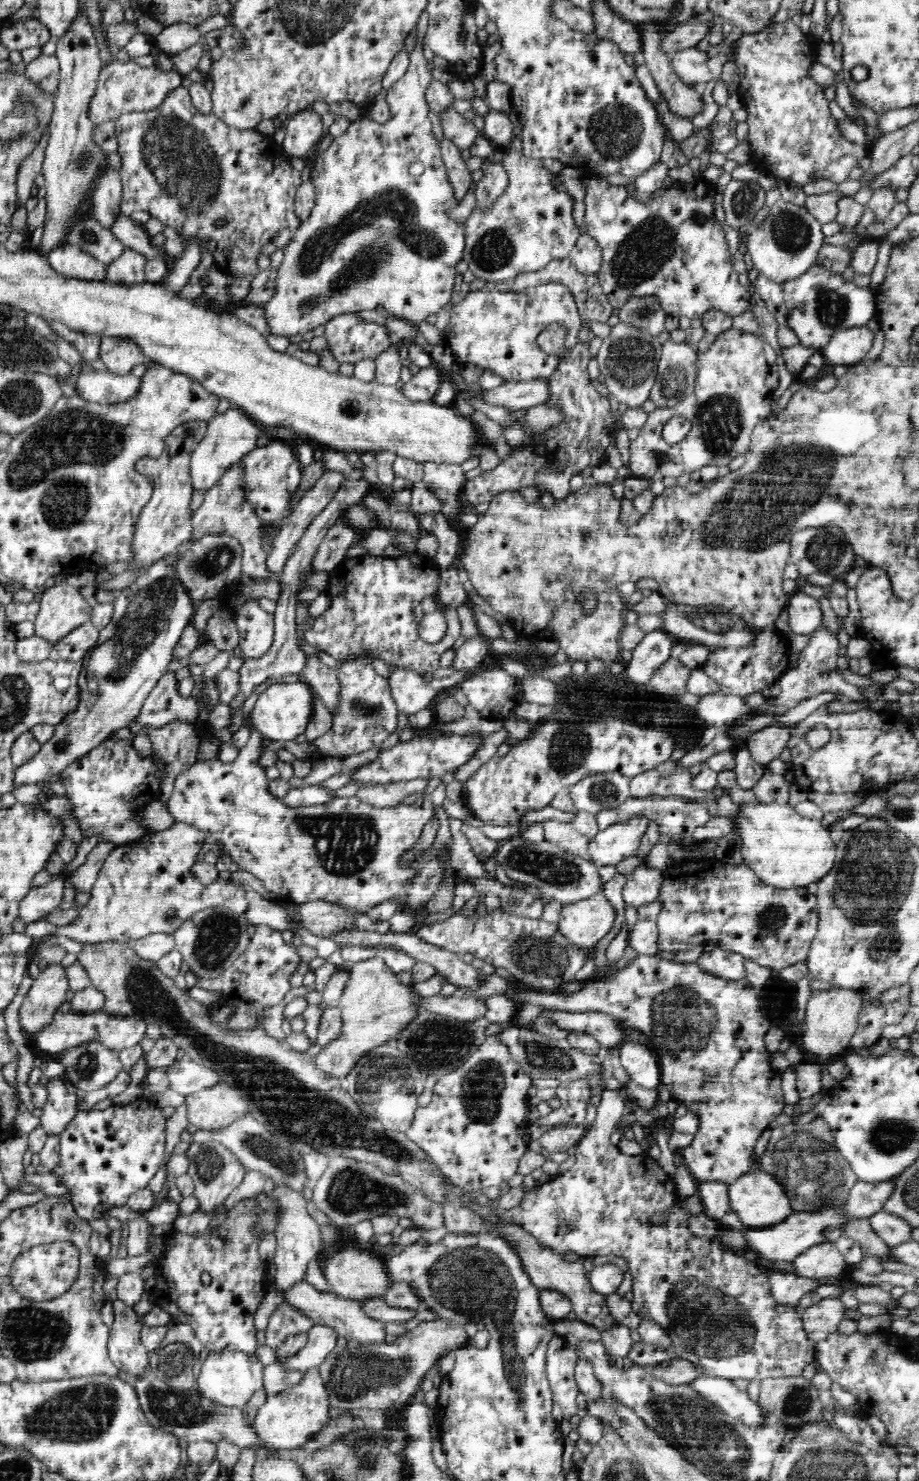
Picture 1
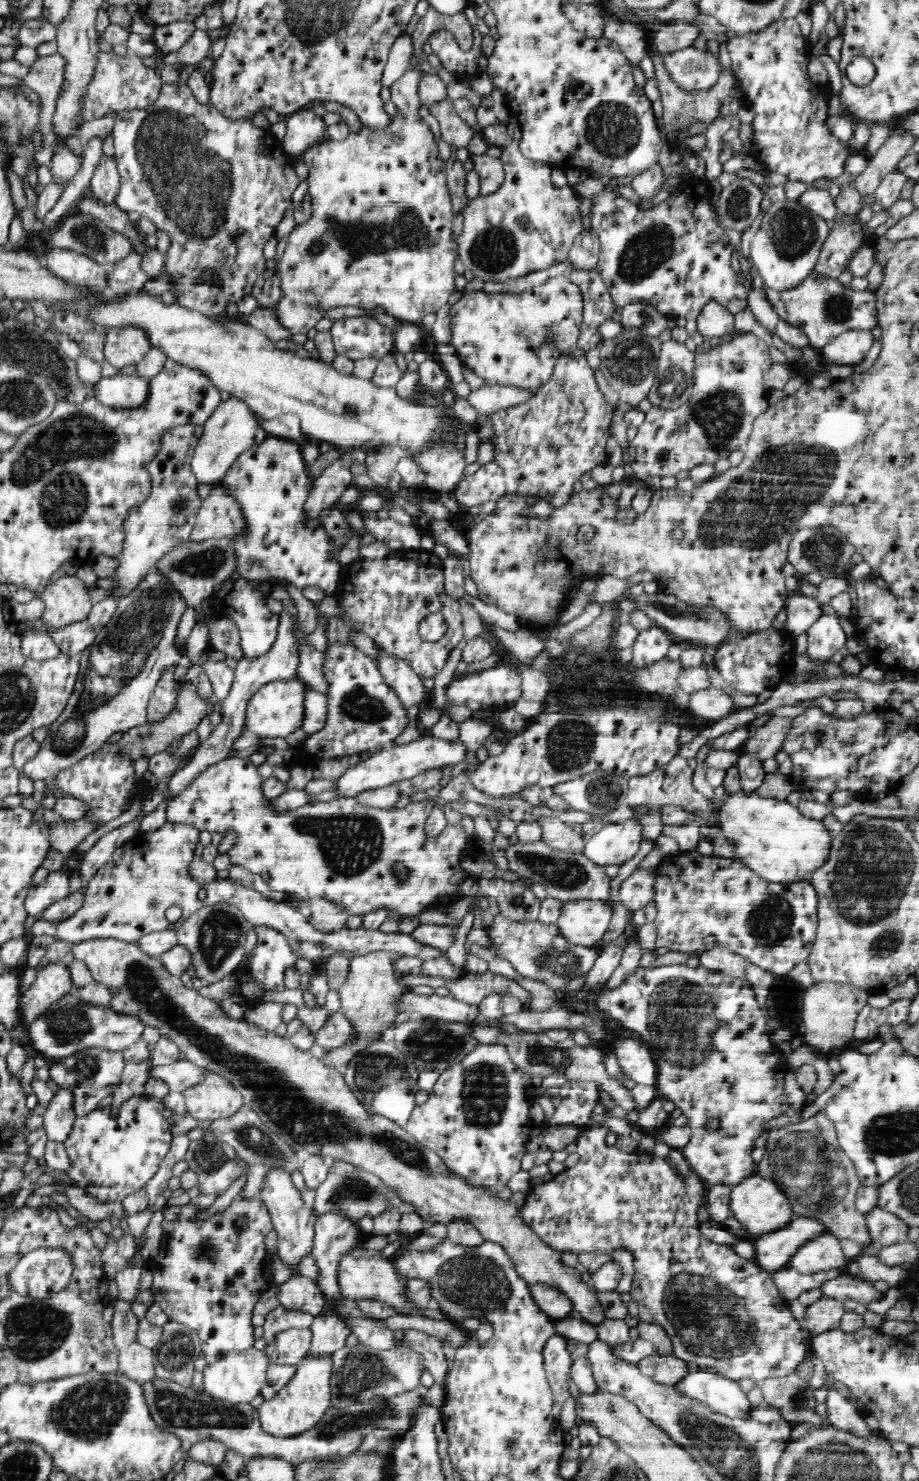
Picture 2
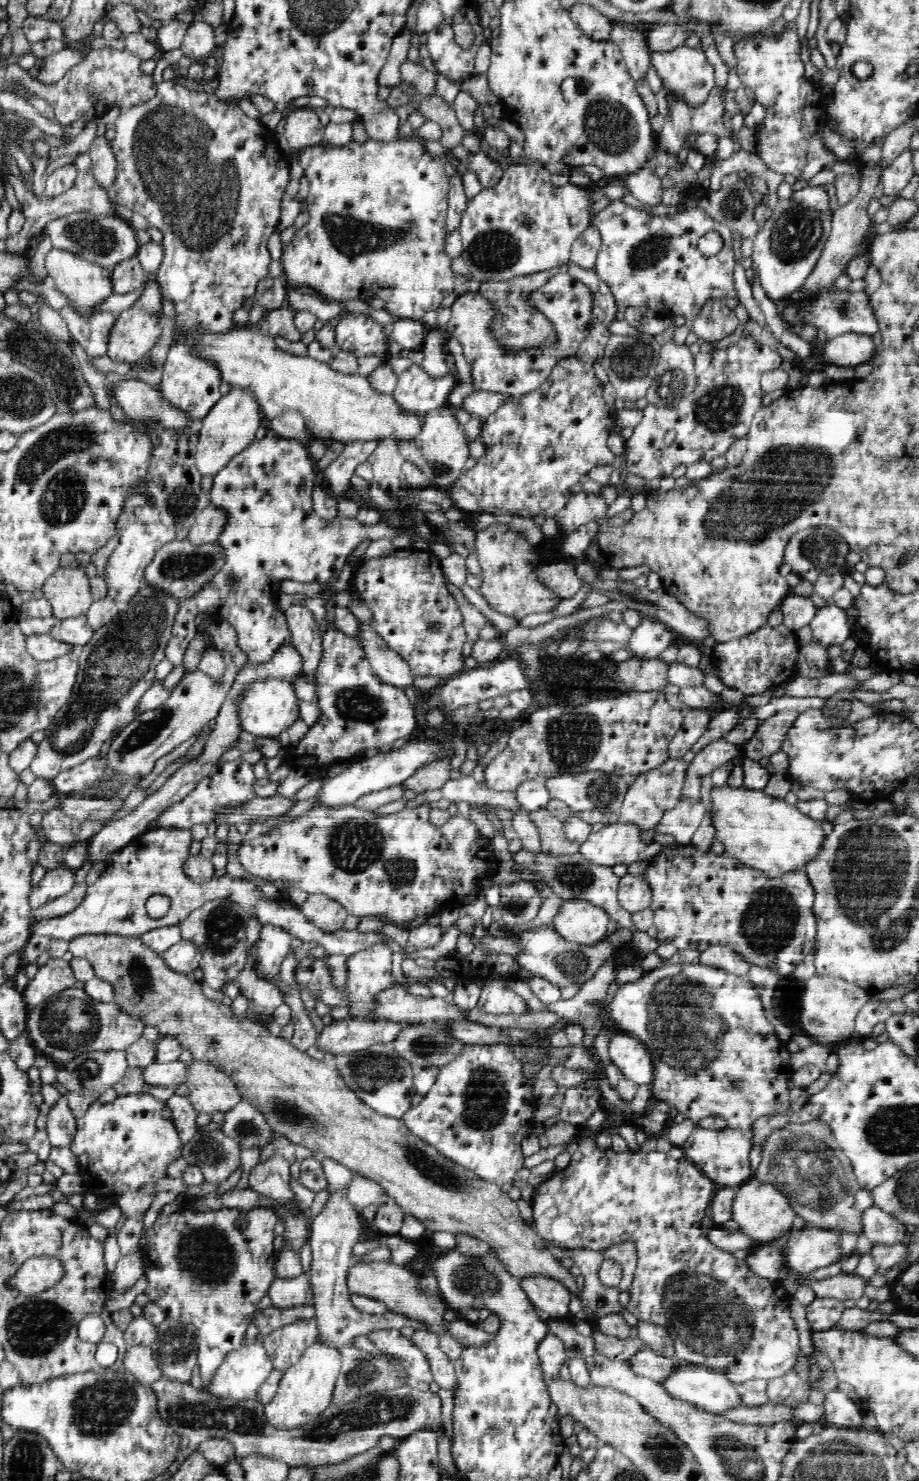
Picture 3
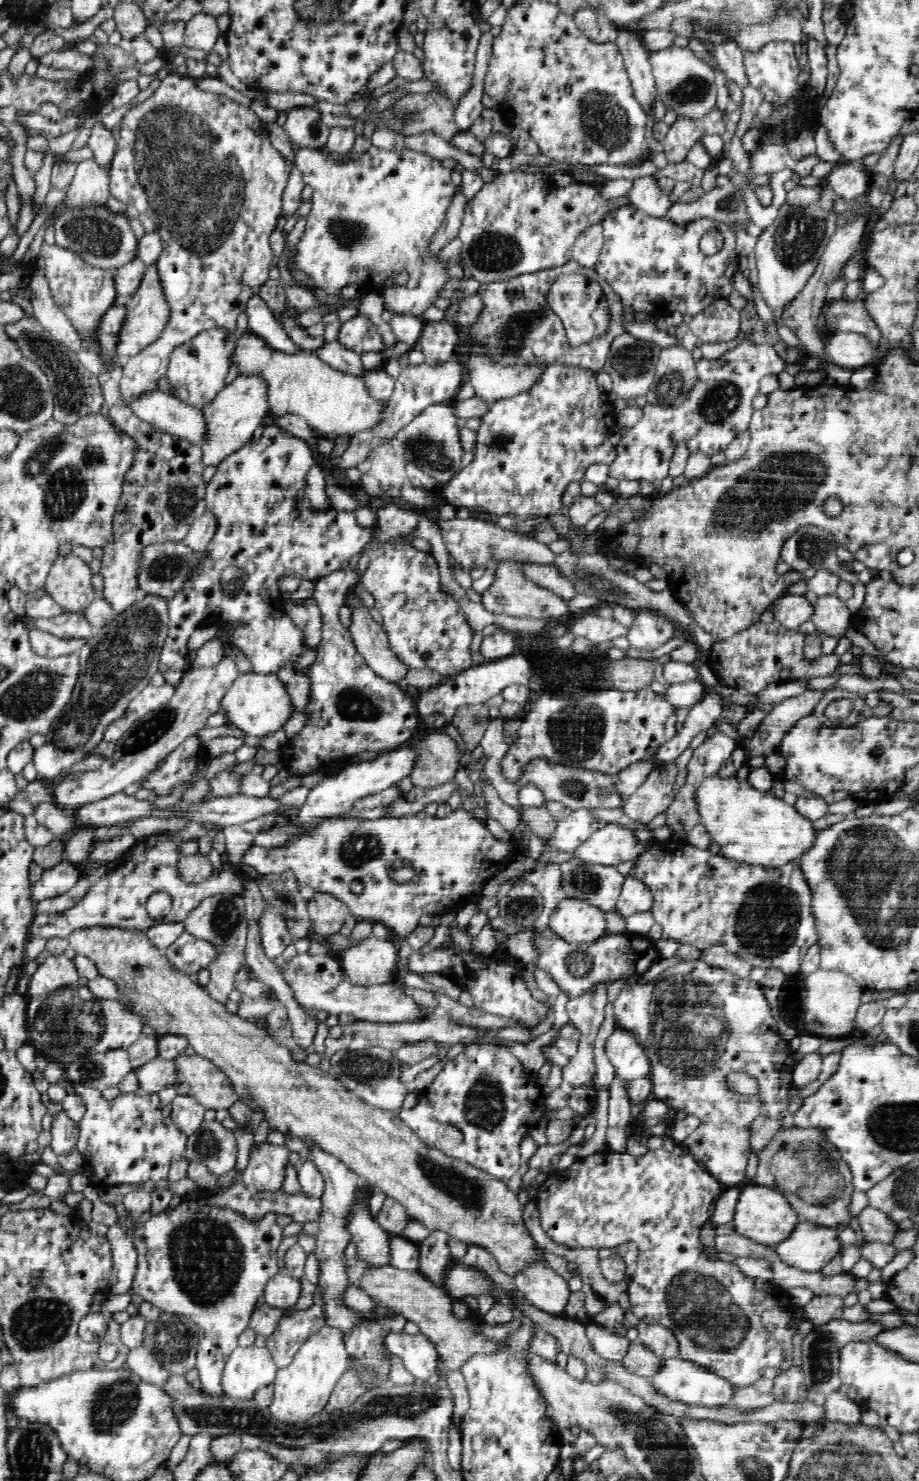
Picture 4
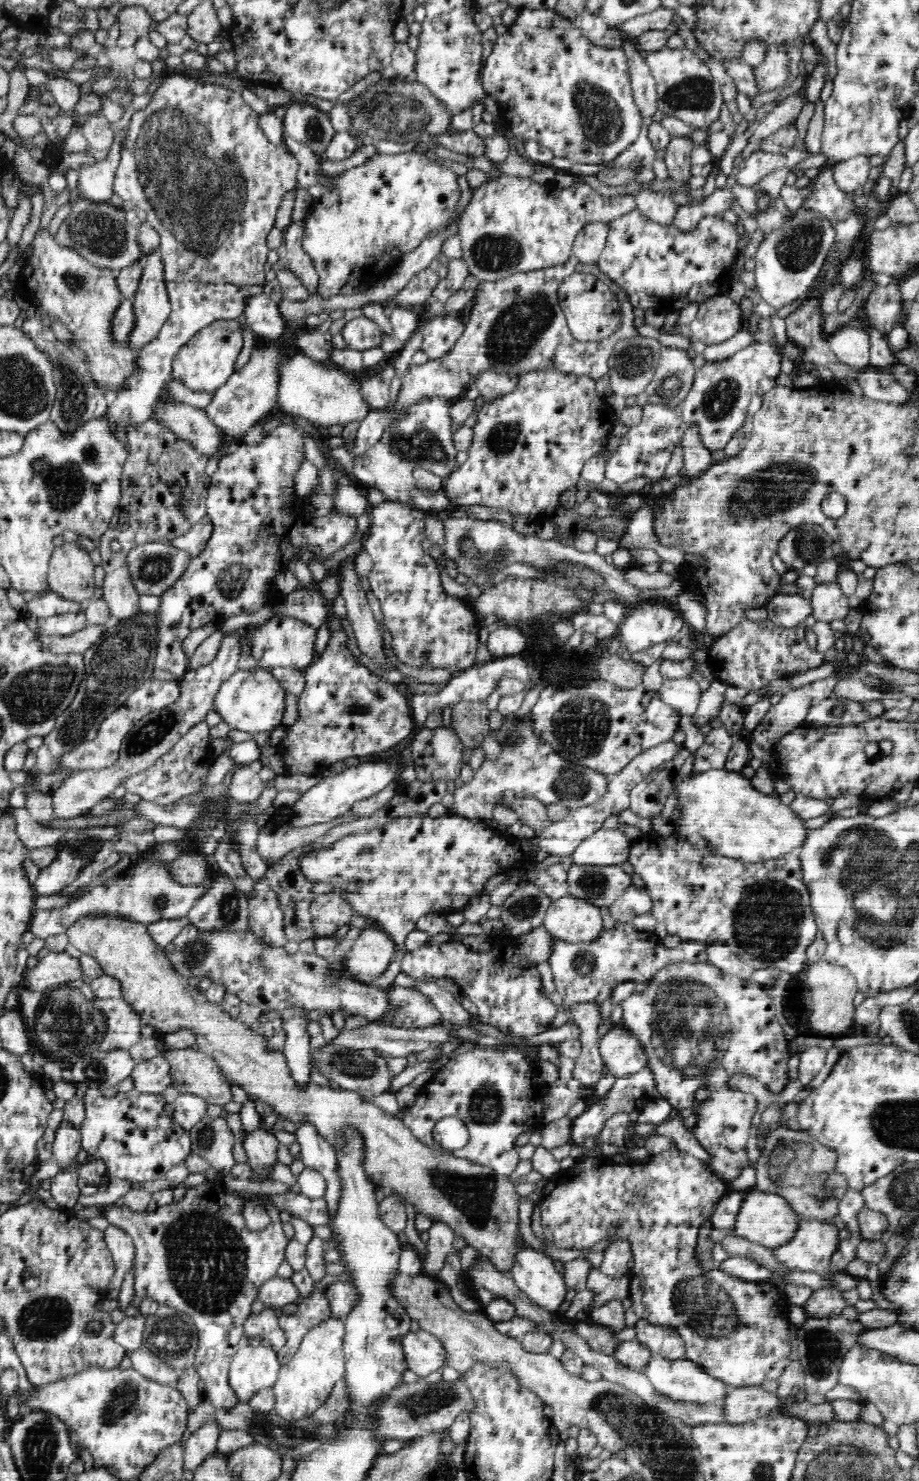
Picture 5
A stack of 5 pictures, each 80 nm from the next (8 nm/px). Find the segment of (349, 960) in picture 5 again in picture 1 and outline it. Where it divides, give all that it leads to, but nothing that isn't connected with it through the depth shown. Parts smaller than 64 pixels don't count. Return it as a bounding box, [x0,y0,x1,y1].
[313,957,419,1080]

